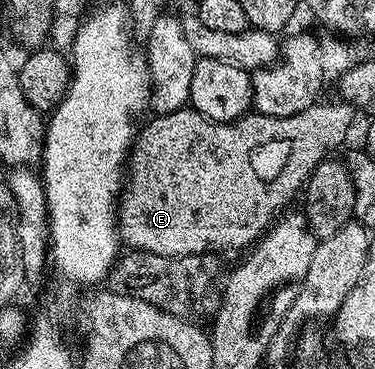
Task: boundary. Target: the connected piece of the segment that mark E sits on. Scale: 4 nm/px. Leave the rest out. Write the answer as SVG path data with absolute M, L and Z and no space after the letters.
M317 101L309 109L305 109L301 113L293 113L289 117L269 117L258 113L248 113L241 116L240 119L234 119L231 123L215 123L212 119L206 119L204 115L197 113L190 106L183 107L180 111L165 111L156 114L154 116L156 119L148 118L136 134L129 162L125 168L125 186L117 208L120 240L128 248L137 251L152 251L158 255L168 255L169 257L224 253L223 251L239 251L242 247L250 248L252 244L262 239L268 228L275 223L280 212L292 206L290 205L291 198L295 194L296 198L306 188L307 178L311 176L317 164L322 159L328 158L334 152L331 151L334 147L339 147L346 141L347 134L350 133L351 126L355 123L356 108L352 107L350 103L342 101L323 102Z

